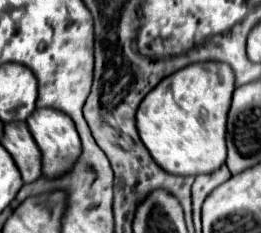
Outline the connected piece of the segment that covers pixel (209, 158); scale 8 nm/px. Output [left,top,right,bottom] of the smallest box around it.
[136,63,234,175]

